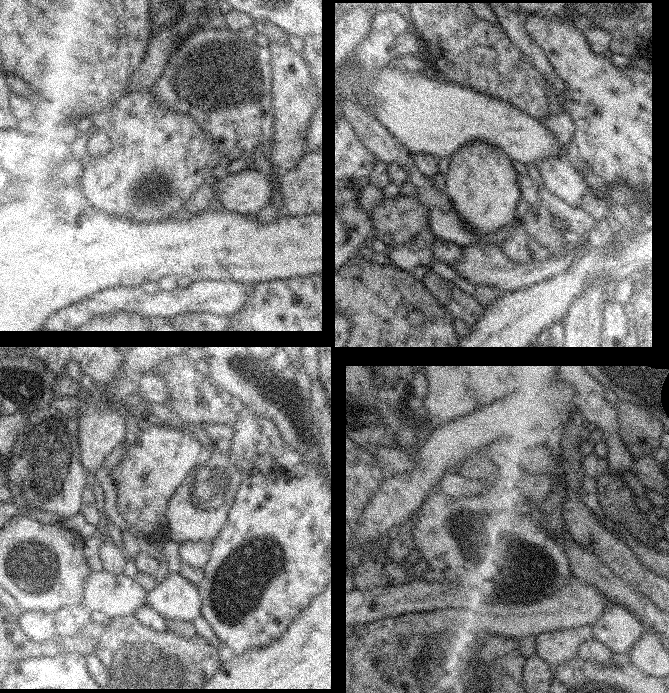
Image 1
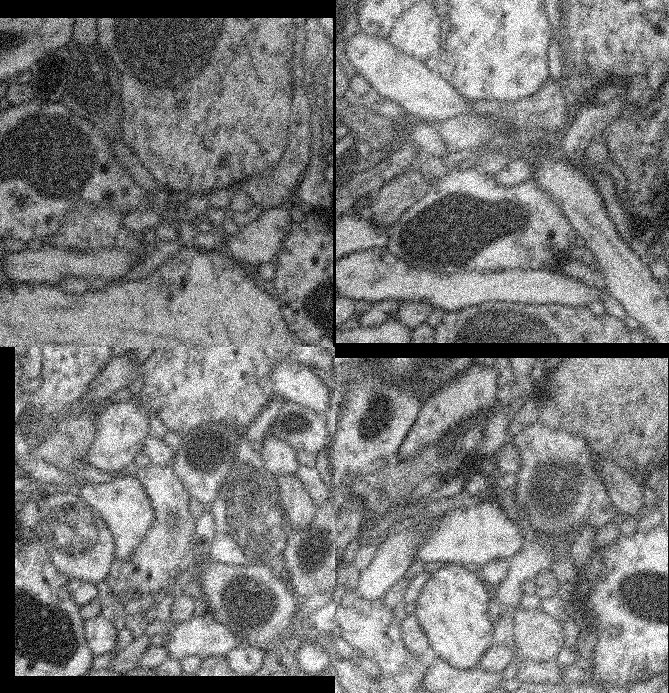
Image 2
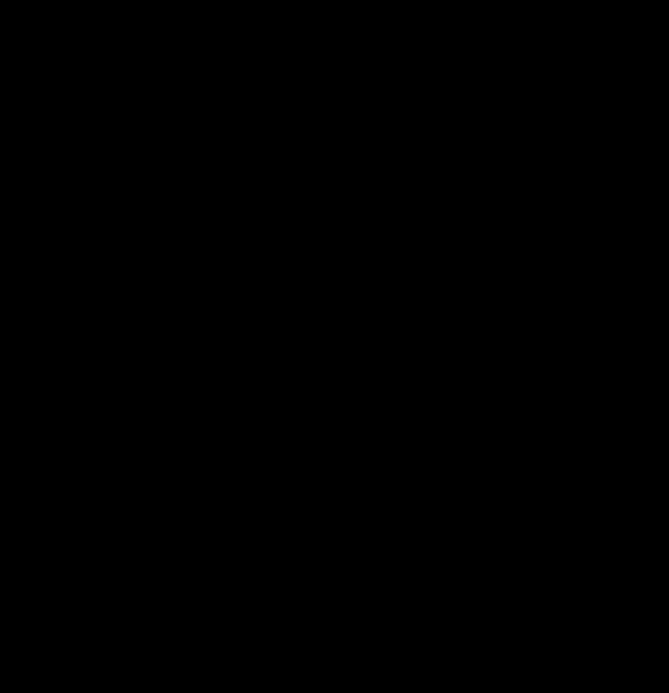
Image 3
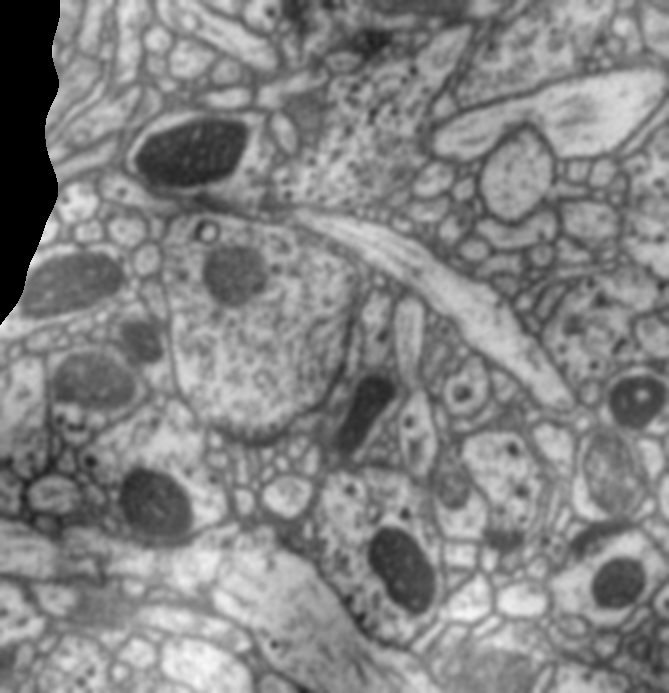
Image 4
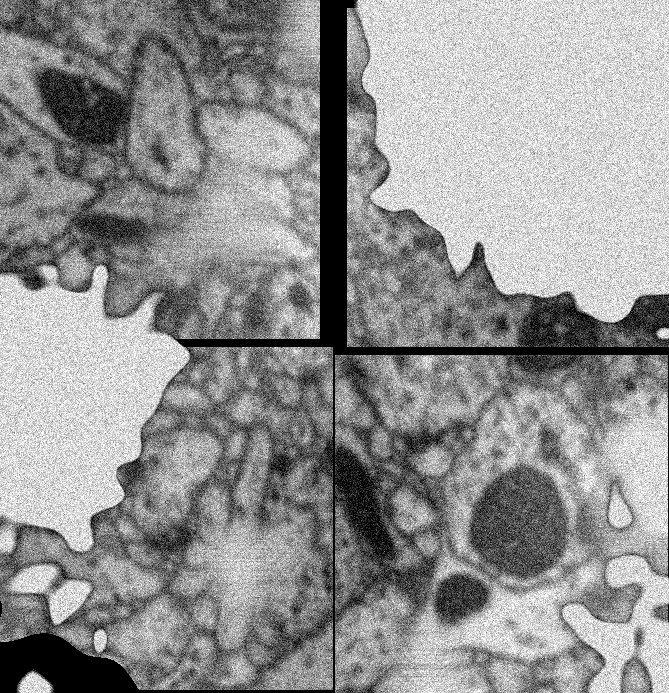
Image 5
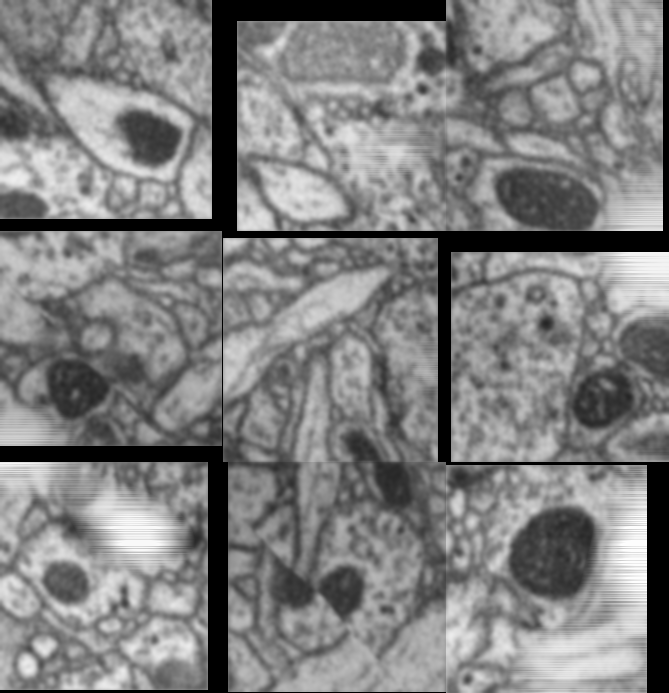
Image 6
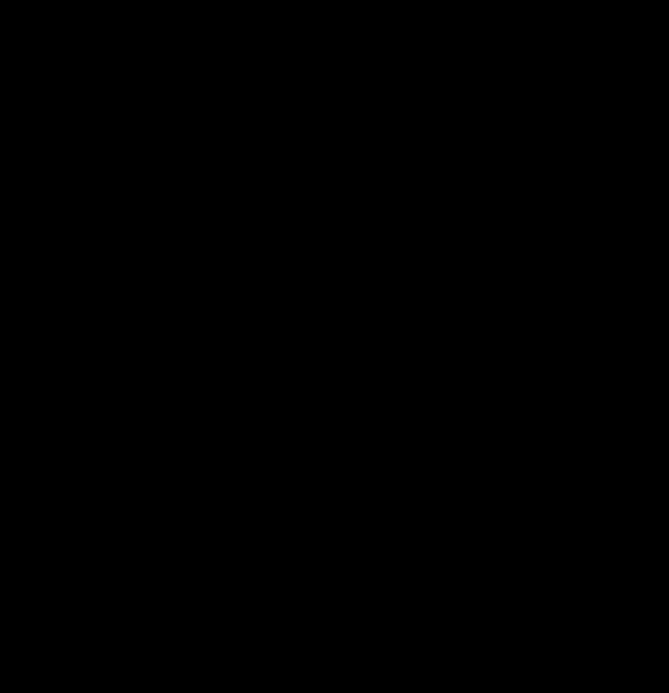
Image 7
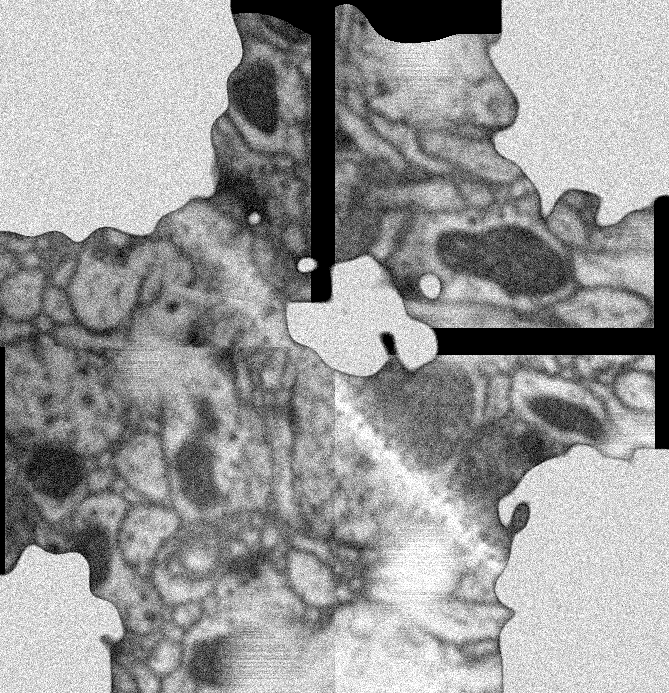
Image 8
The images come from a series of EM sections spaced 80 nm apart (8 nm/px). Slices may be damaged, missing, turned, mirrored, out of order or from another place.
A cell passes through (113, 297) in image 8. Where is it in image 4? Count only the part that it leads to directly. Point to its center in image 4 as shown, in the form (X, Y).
(519, 175)

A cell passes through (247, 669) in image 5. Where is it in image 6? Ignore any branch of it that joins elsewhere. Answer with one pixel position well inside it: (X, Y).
(247, 677)

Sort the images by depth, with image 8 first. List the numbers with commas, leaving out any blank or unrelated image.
8, 2, 1, 4, 6, 5

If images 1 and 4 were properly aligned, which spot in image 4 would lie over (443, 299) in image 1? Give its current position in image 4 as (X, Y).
(549, 299)

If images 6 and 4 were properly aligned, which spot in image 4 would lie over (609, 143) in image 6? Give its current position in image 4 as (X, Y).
(128, 100)

